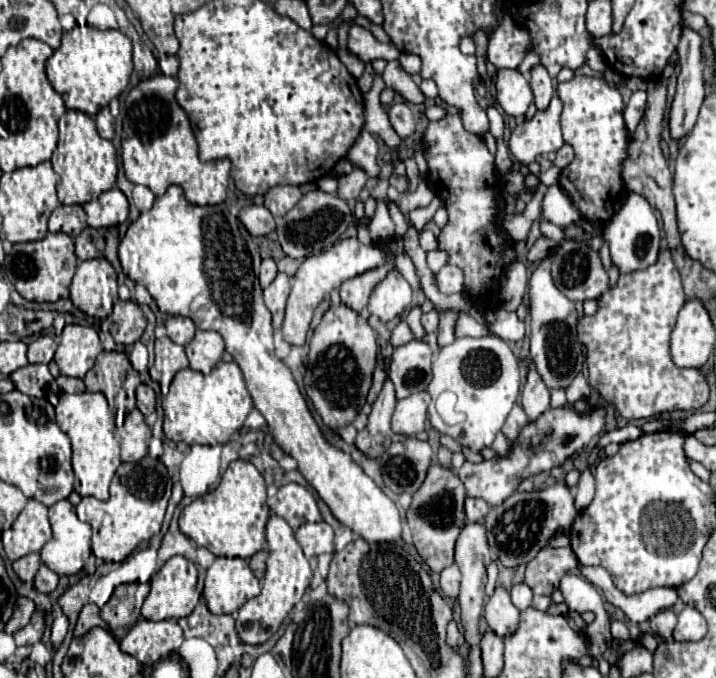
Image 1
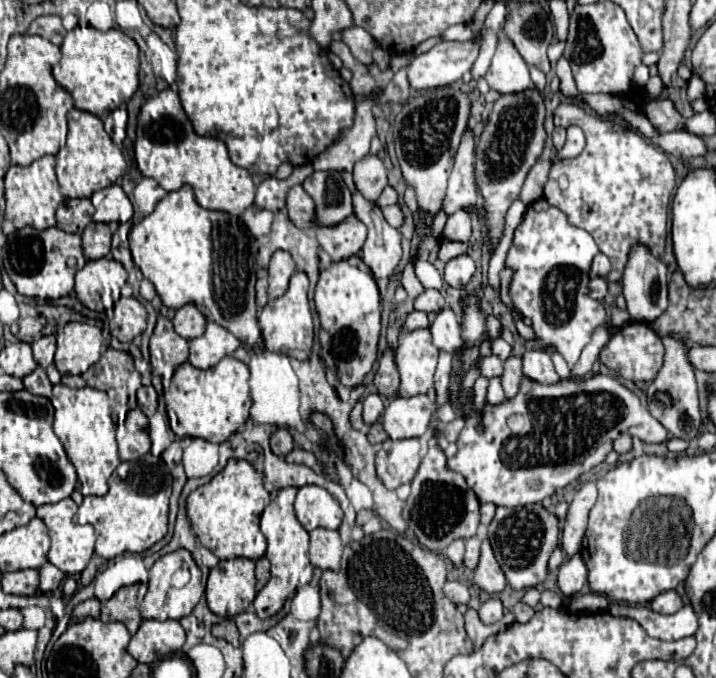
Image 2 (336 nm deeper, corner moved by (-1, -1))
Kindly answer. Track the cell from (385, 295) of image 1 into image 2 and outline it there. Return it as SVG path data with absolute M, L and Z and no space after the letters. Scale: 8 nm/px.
M359 192L353 194L357 218L367 226L367 240L361 248L361 258L371 268L373 276L391 278L401 260L401 232L387 224L375 202L365 200Z

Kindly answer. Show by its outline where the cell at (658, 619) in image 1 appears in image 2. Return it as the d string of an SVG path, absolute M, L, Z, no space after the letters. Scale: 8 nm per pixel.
M675 590L663 592L663 594L659 594L657 598L651 600L651 608L655 612L661 612L661 614L675 614L681 606L683 606L683 600Z

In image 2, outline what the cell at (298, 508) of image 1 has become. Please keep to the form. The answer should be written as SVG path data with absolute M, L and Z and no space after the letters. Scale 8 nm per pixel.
M303 486L295 500L297 520L307 532L315 528L337 530L343 520L343 510L339 502L321 486Z

